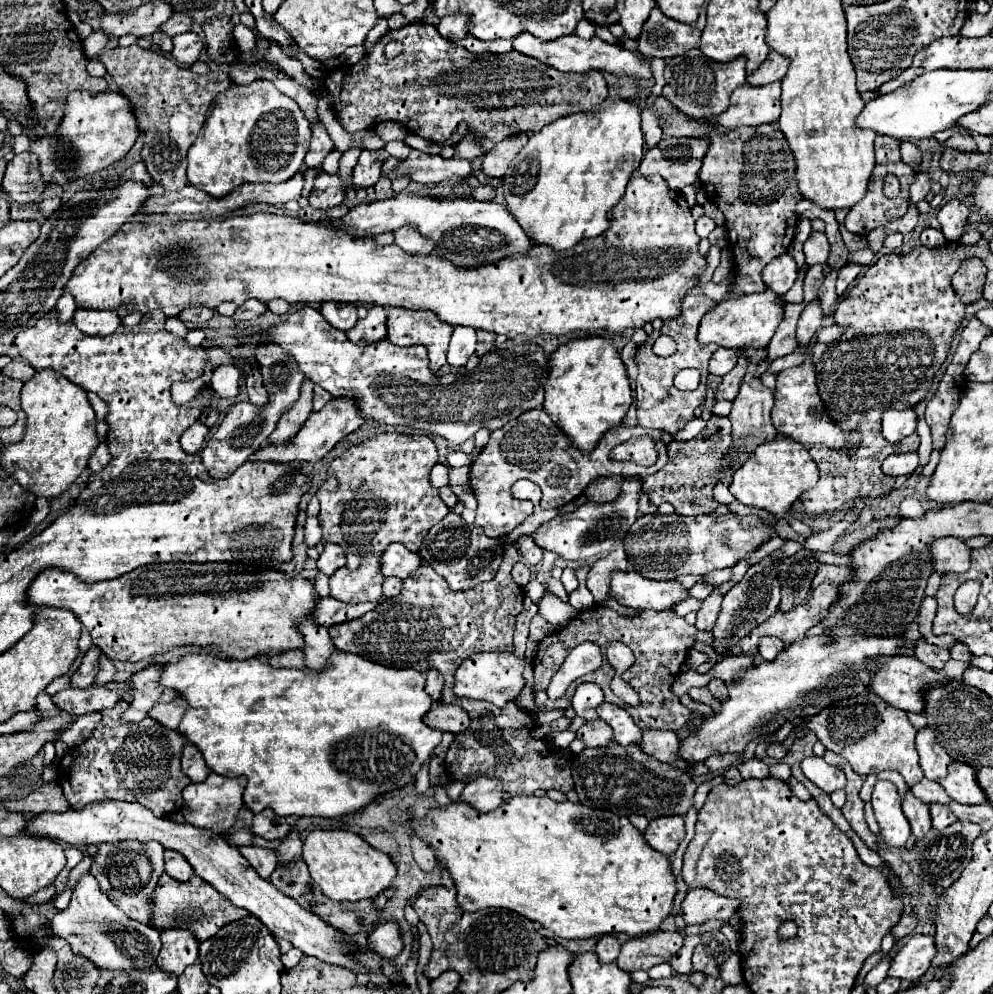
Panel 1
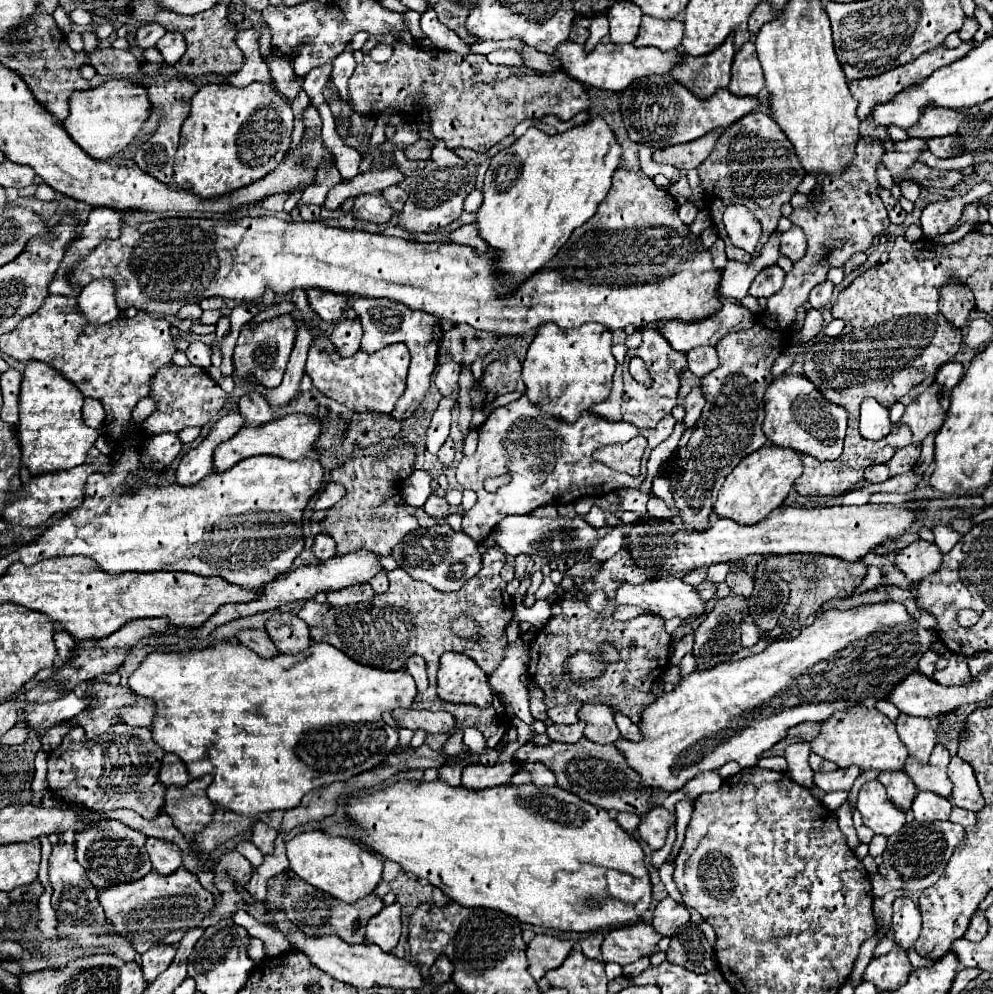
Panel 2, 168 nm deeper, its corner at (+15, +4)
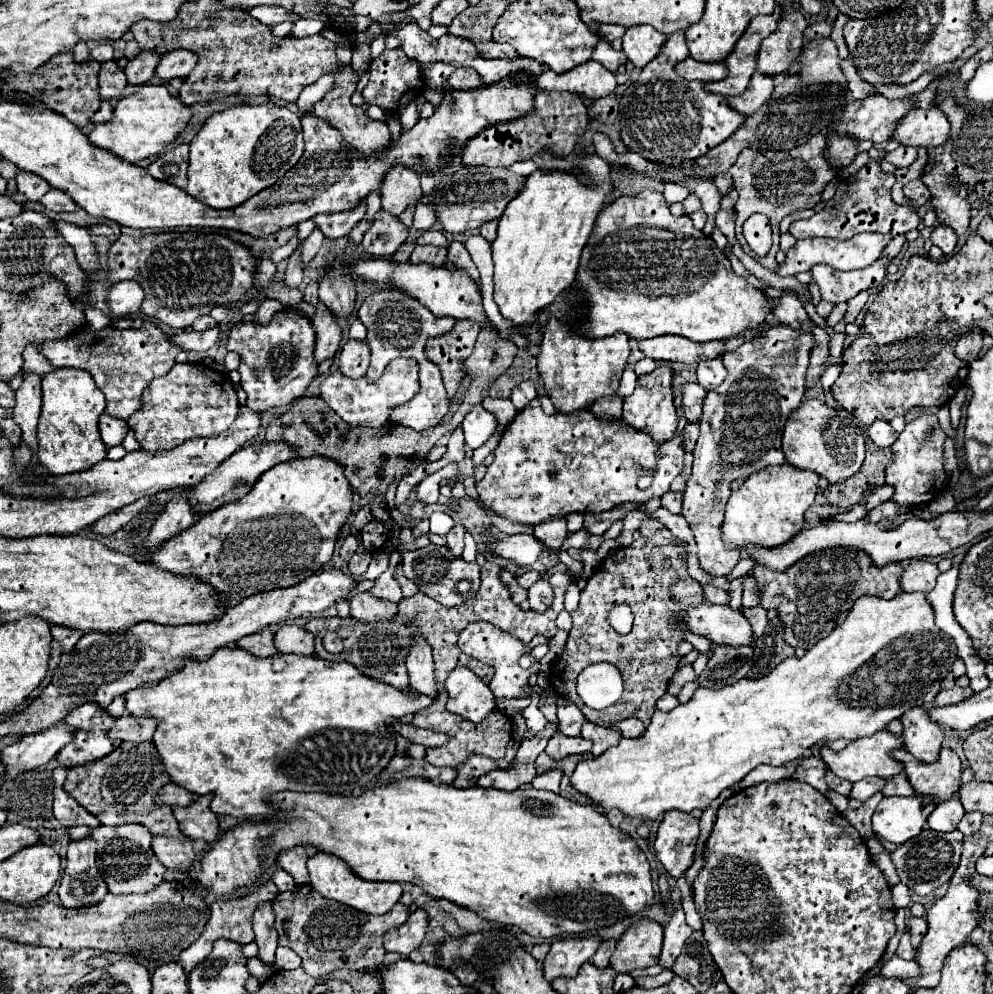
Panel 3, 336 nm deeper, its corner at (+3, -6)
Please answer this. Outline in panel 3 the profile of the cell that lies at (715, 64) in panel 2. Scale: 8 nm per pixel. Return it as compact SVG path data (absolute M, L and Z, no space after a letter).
M777 12L771 16L757 16L751 20L745 34L739 38L733 52L725 58L725 66L729 70L725 80L703 84L705 92L721 94L721 96L739 96L745 92L751 74L755 72L755 54L761 40L777 28Z

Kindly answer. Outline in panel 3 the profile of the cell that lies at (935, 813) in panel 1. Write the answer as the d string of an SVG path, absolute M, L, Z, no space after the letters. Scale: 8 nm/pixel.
M955 796L953 800L945 800L945 802L937 804L937 808L927 818L927 826L935 832L951 832L957 828L959 820L963 816L965 816L965 810L963 810L959 798Z

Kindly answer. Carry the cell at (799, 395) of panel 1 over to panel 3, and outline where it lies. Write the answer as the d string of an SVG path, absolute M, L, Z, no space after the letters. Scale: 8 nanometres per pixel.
M805 398L787 418L783 430L783 454L789 464L801 470L813 470L835 484L853 476L861 468L865 440L855 418L847 410L831 408L817 398Z

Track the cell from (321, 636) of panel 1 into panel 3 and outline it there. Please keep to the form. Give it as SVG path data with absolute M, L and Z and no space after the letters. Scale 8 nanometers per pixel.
M285 624L275 632L275 646L283 654L301 654L301 656L313 656L315 654L315 636L301 628Z

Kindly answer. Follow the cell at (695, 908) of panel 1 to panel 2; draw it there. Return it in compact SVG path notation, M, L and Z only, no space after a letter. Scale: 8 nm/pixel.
M663 898L653 912L653 928L661 936L673 936L677 928L689 922L689 908L677 904L673 898Z

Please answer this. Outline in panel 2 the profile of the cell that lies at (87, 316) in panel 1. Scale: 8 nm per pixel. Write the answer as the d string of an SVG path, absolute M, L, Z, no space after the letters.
M109 278L93 280L83 288L83 292L77 296L81 314L95 324L111 322L119 316L119 308L115 302L115 286Z

